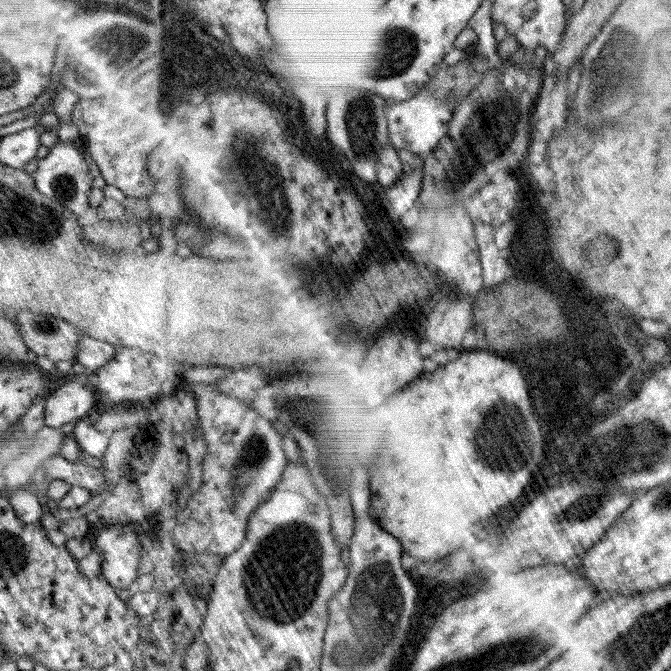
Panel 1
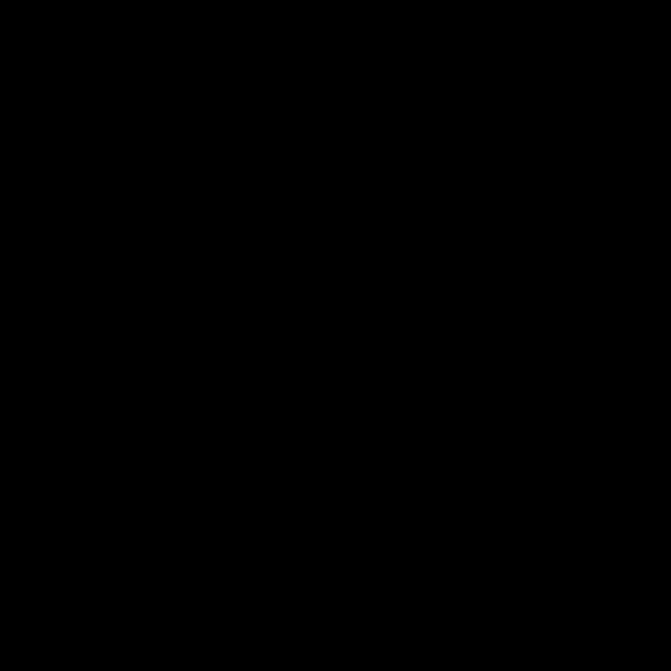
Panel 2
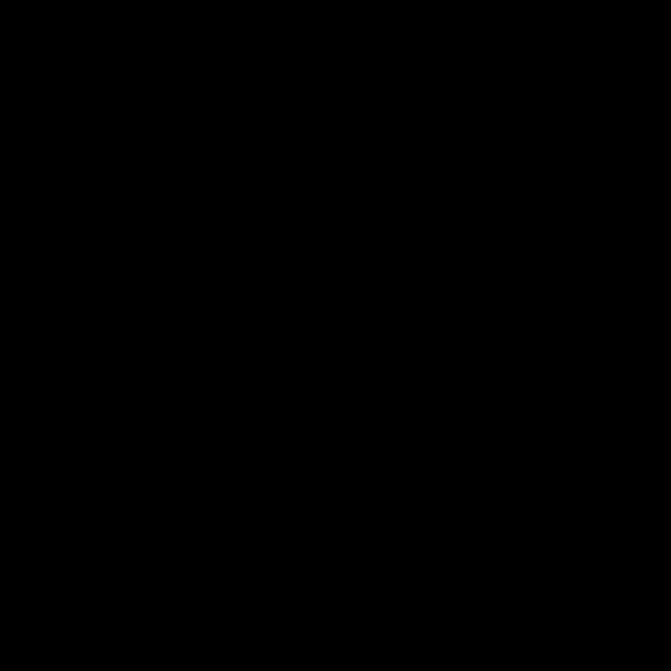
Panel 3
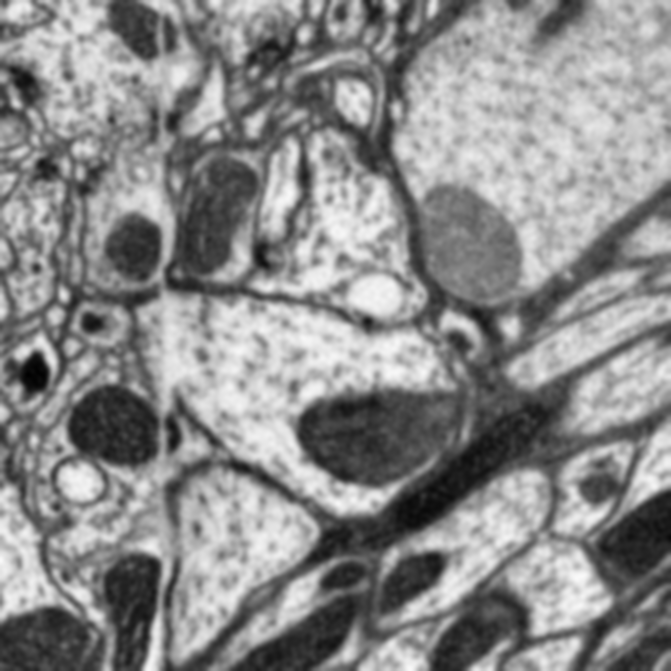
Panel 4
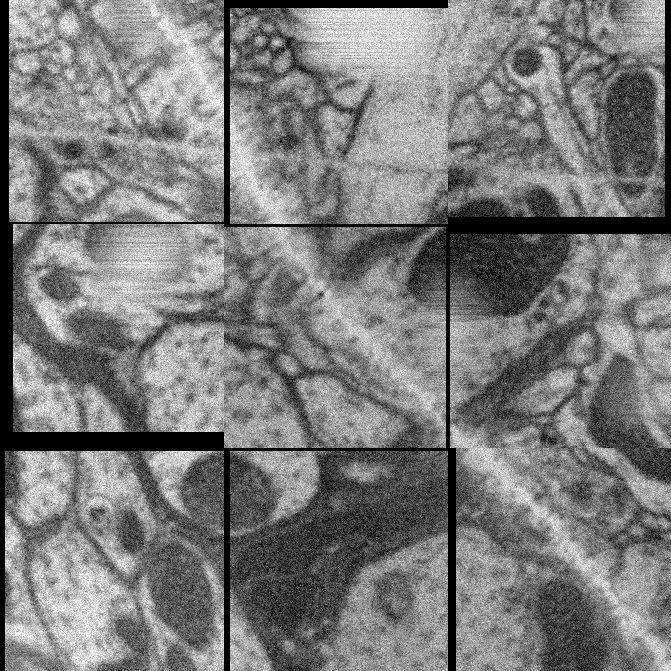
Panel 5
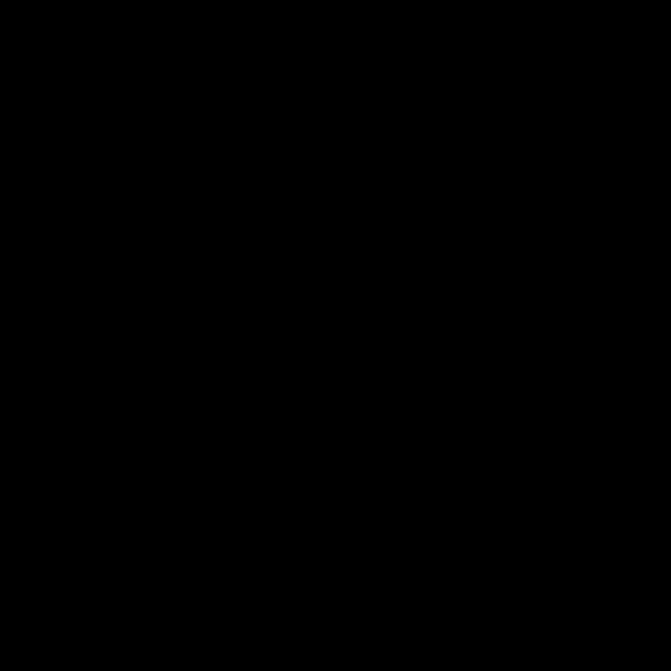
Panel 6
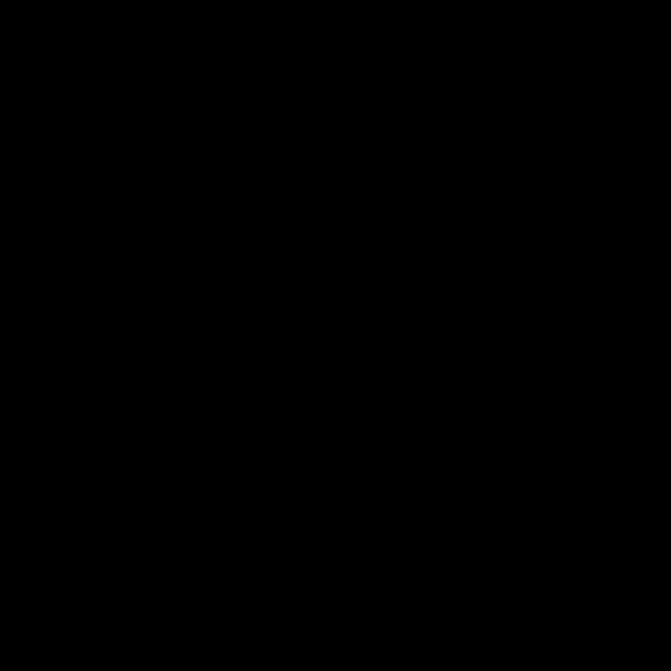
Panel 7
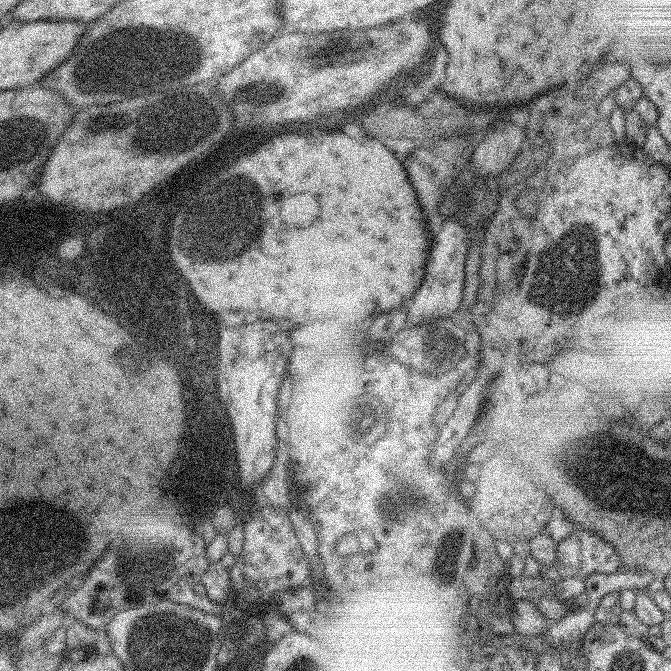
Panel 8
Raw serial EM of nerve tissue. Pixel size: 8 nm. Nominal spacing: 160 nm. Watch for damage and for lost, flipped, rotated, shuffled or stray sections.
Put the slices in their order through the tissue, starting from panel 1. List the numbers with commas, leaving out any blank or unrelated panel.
1, 5, 8, 4

